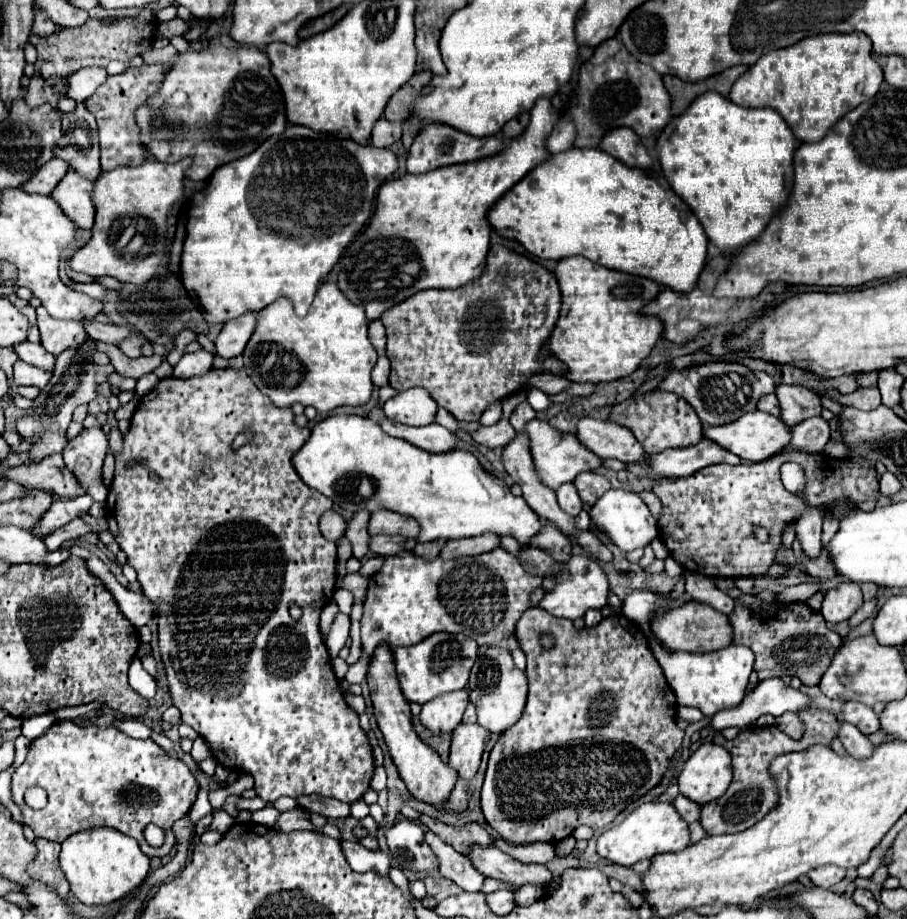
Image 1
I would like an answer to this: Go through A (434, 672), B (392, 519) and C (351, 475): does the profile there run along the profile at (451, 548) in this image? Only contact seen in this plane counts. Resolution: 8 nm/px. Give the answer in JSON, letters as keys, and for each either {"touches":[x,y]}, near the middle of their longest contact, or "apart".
{"A":"apart","B":"apart","C":{"touches":[473,536]}}

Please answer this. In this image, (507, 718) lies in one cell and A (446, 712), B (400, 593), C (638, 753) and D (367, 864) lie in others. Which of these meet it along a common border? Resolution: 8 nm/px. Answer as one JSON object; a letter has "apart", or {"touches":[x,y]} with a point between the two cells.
{"A":{"touches":[468,694]},"B":{"touches":[490,645]},"C":{"touches":[524,704]},"D":"apart"}

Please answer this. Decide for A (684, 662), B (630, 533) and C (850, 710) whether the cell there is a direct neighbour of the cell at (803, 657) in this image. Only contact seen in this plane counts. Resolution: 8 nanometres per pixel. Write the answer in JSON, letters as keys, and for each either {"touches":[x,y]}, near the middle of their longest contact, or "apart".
{"A":{"touches":[751,650]},"B":"apart","C":"apart"}

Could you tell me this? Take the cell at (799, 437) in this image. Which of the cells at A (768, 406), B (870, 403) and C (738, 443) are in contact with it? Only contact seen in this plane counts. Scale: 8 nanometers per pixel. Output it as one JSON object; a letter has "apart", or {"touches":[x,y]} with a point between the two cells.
{"A":"apart","B":"apart","C":{"touches":[790,436]}}

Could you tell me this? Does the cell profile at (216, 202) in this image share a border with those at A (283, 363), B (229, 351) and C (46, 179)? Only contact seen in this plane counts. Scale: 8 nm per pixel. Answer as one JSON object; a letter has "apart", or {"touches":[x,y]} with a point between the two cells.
{"A":{"touches":[292,302]},"B":{"touches":[241,315]},"C":"apart"}

